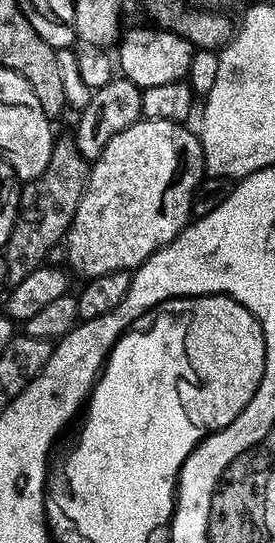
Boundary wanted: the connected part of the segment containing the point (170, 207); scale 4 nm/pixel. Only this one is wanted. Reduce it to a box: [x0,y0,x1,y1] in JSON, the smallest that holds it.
[65,118,205,279]

